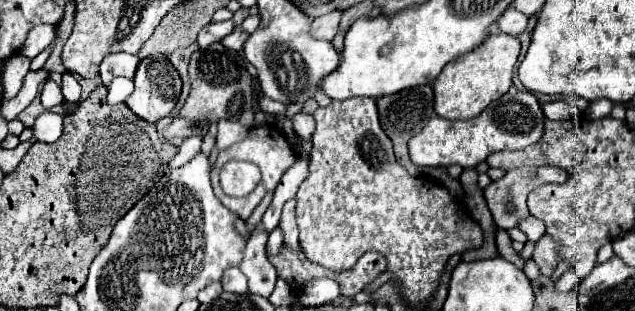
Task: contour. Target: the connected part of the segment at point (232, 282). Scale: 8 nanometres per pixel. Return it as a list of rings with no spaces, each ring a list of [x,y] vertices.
[[[229,268],[223,278],[221,278],[223,290],[225,292],[237,292],[237,294],[245,294],[247,292],[247,280],[245,274],[239,268]]]

